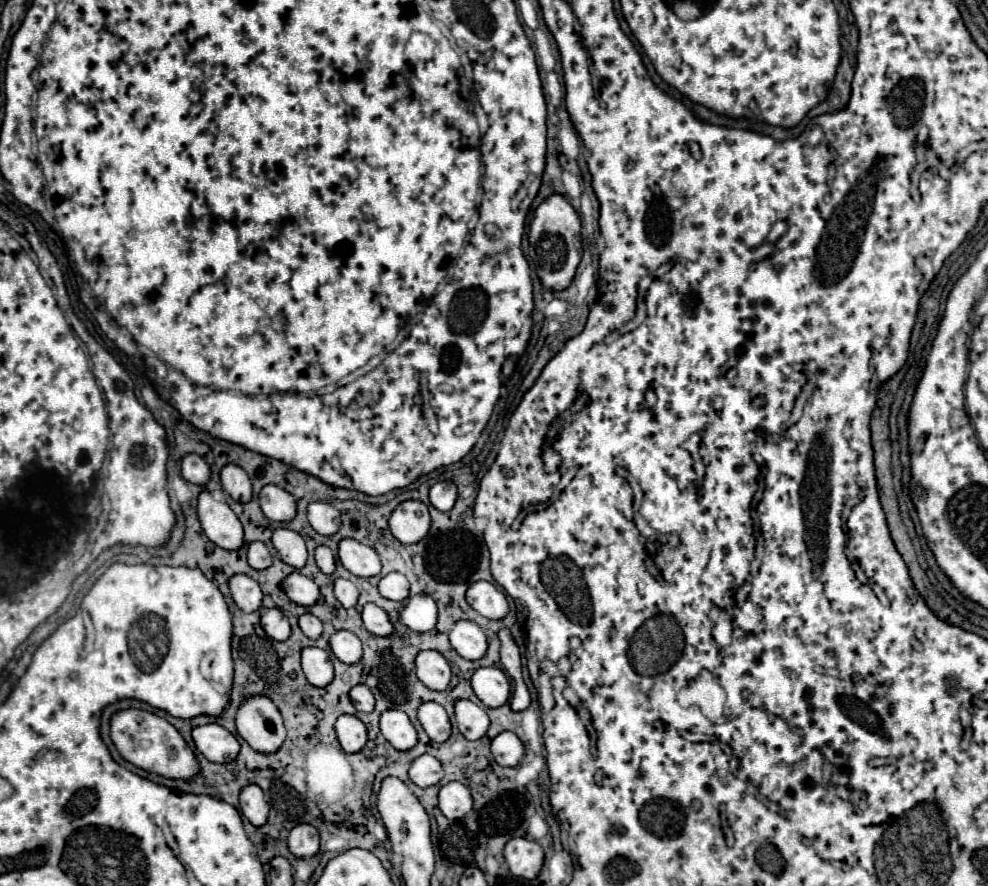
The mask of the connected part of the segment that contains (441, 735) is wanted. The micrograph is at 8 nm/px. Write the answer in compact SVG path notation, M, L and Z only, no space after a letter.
M423 702L417 710L423 730L435 742L445 742L451 736L451 722L443 706L437 702Z

